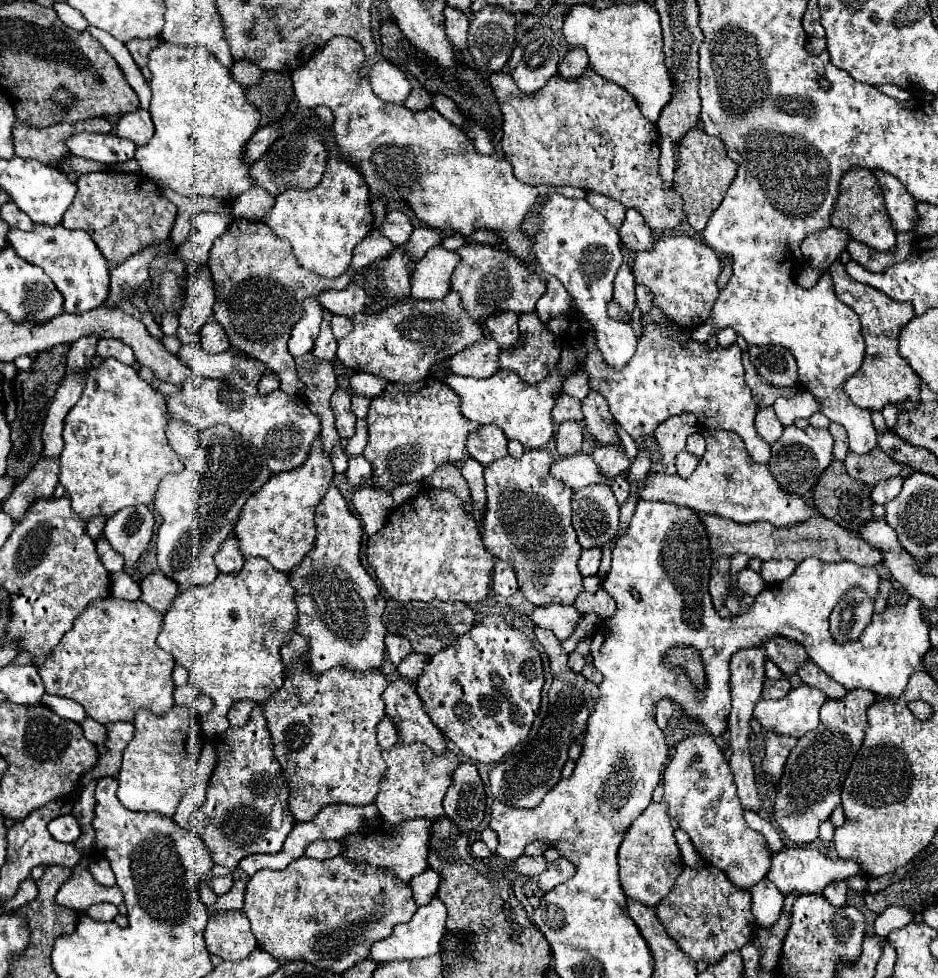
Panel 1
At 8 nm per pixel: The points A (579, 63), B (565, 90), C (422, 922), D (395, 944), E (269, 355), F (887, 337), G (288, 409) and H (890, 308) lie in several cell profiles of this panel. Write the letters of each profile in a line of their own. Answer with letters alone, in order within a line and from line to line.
A
B
C D
E
F H
G

